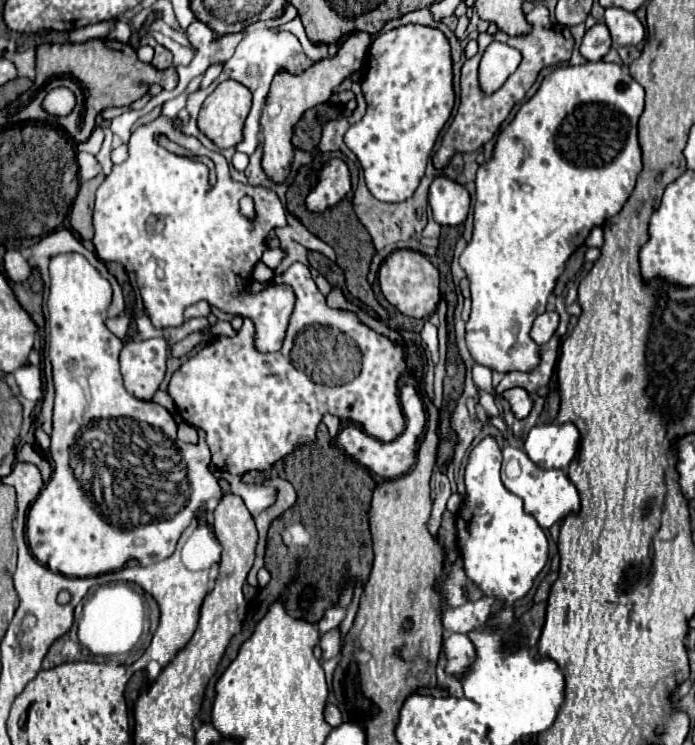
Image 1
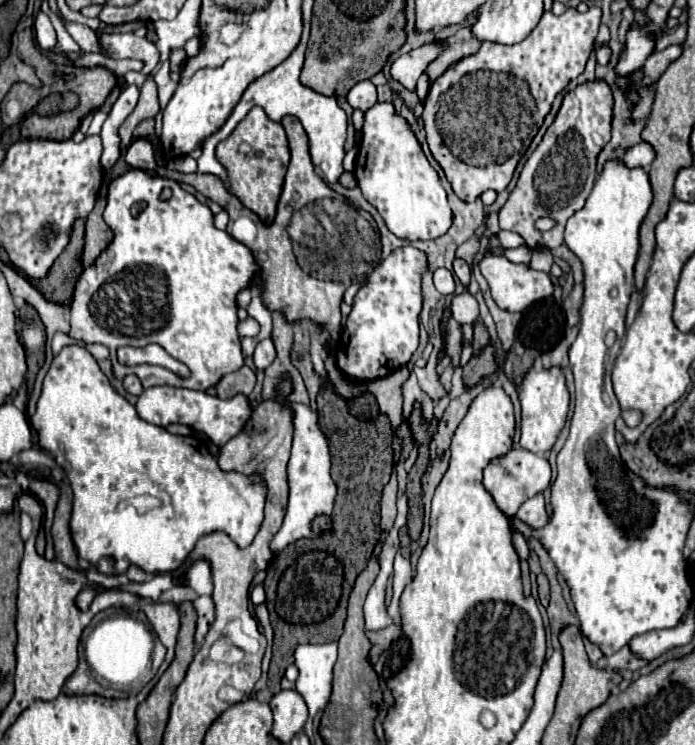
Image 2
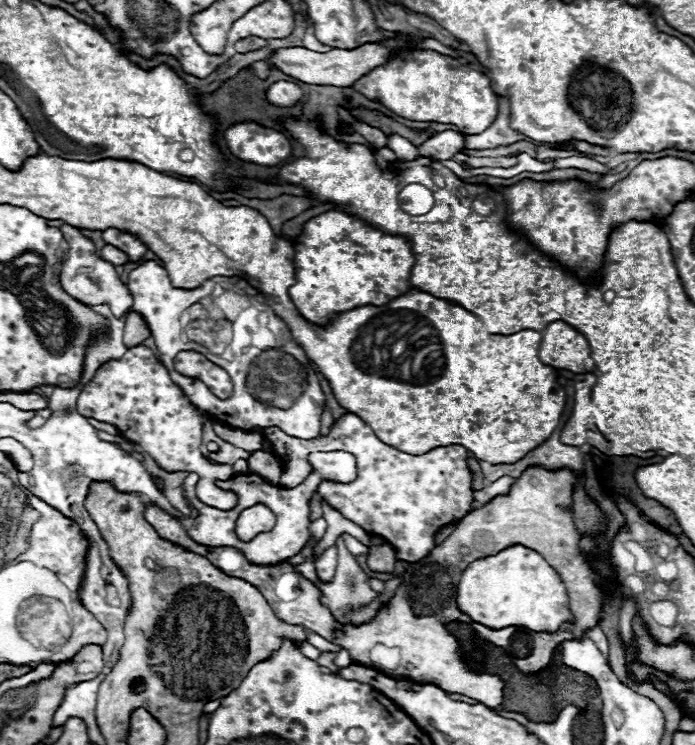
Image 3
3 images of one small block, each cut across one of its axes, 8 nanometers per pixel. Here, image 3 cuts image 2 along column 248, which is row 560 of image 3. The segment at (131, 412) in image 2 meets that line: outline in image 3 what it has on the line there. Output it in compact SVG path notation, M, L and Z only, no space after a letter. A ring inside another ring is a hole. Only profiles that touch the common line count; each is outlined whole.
M524 546L506 548L496 556L468 564L458 582L458 606L474 622L494 630L520 626L534 632L554 632L562 622L572 620L562 580L540 554Z

